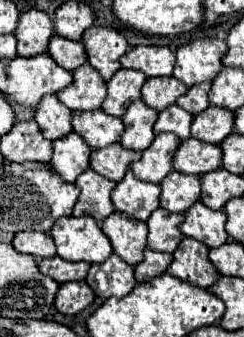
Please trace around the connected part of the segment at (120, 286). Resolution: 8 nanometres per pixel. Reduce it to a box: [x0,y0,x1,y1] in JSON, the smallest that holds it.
[87,254,135,298]

